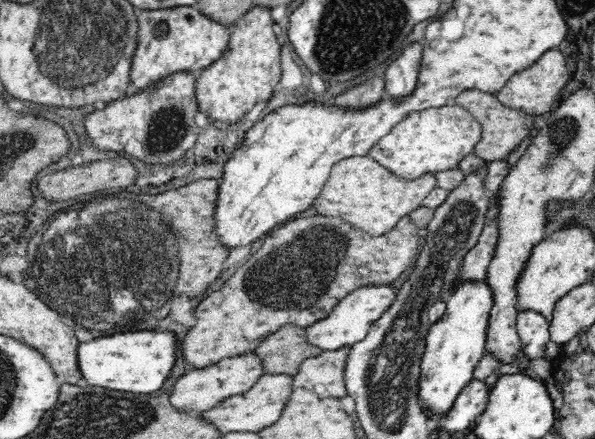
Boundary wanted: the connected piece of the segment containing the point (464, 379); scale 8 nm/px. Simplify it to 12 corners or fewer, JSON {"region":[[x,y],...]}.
{"region":[[458,277],[432,323],[420,395],[449,410],[485,355],[495,293]]}

